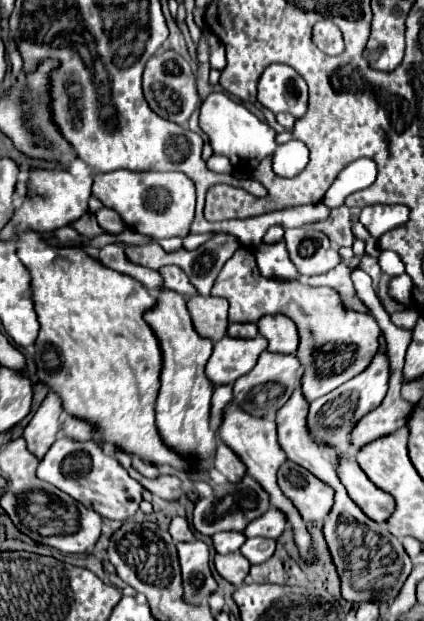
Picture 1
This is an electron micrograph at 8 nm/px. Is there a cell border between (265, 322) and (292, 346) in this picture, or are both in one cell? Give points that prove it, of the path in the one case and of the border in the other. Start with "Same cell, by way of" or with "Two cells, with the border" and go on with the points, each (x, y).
Same cell, by way of (276, 341)

